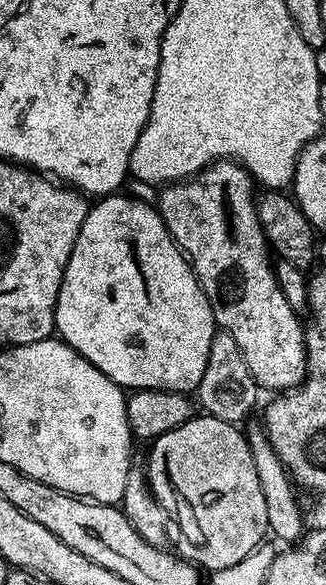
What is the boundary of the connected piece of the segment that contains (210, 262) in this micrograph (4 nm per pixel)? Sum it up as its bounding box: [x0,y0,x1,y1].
[156,160,306,392]

